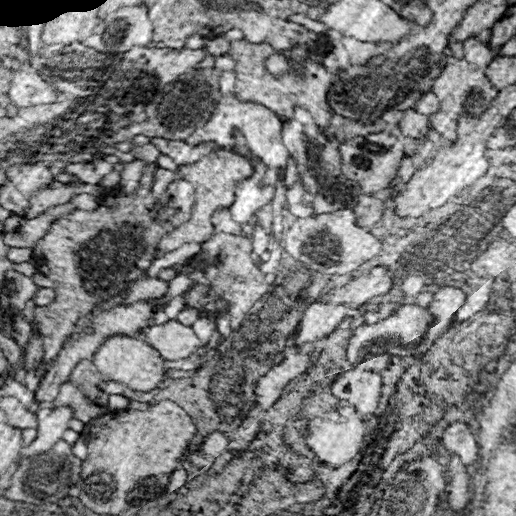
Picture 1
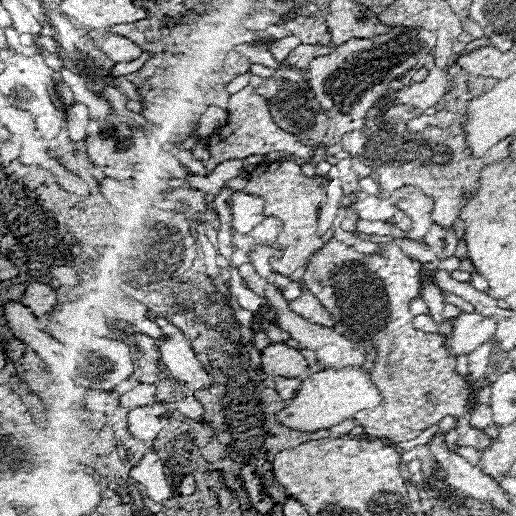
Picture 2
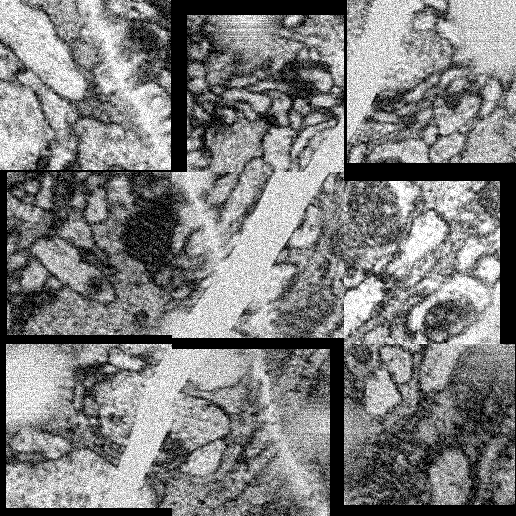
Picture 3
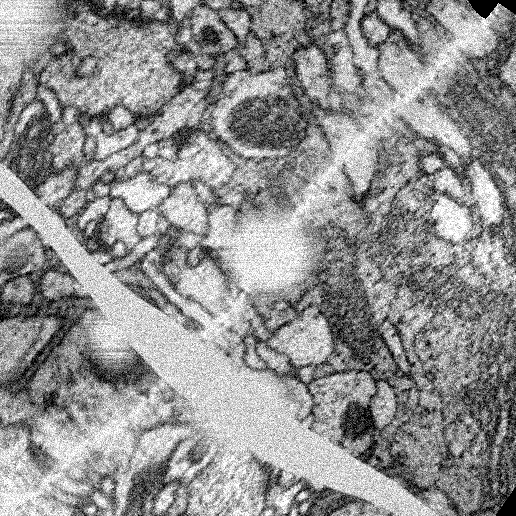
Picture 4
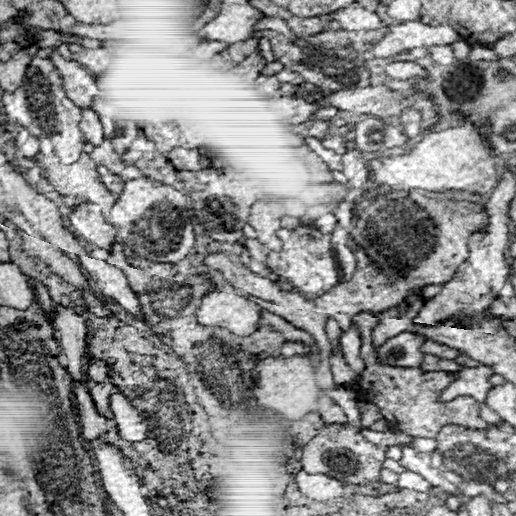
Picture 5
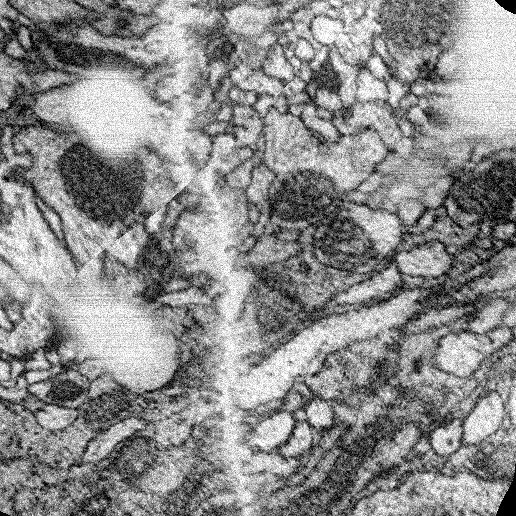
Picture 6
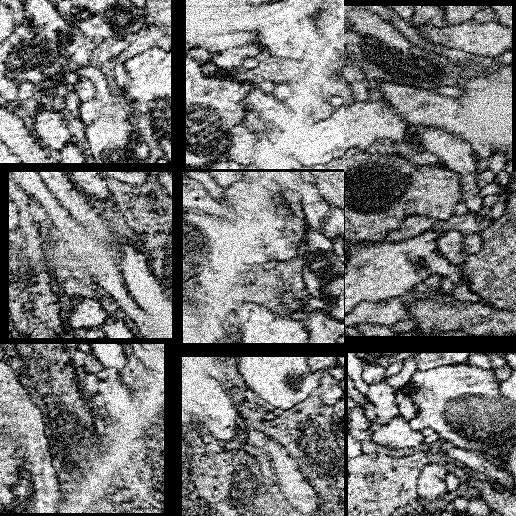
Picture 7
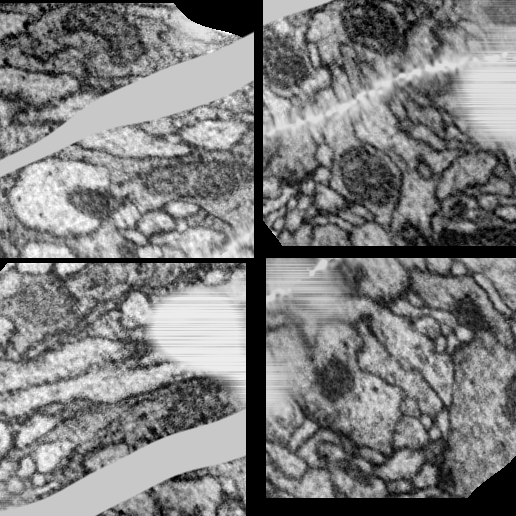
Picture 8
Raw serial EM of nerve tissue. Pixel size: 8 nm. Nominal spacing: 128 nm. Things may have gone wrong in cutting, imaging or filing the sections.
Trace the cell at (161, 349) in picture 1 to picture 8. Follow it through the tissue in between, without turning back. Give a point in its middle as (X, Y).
(189, 496)

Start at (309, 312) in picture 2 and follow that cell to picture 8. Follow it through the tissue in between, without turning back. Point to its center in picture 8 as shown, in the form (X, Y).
(503, 9)

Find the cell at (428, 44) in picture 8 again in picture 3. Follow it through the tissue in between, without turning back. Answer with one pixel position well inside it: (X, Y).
(255, 174)

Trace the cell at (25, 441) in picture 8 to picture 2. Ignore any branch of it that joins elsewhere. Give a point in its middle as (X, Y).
(176, 356)

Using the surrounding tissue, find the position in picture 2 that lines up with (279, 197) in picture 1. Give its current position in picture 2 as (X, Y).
(206, 201)

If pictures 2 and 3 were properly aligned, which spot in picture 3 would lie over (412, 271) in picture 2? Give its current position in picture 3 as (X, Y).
(103, 183)

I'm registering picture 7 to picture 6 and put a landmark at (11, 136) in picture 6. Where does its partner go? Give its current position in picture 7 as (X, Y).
(471, 179)

